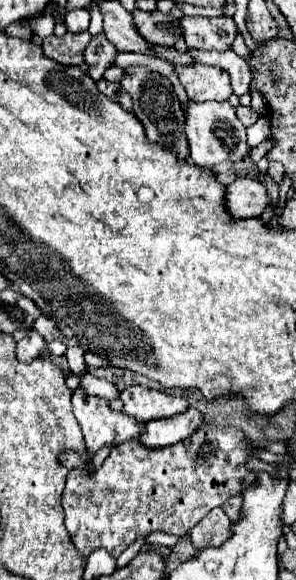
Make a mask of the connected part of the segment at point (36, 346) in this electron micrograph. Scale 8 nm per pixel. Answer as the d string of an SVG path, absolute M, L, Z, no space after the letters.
M31 330L25 338L21 338L17 342L17 358L21 362L31 362L31 360L39 358L43 354L43 350L45 350L45 340L35 330Z

